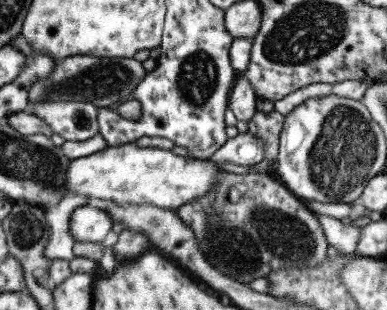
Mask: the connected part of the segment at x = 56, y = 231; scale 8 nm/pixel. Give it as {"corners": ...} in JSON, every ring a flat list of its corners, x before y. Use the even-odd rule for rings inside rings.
{"corners":[[65,195,58,203,55,203,55,206,43,210,47,230,49,230,42,251,45,259,70,261,75,258,72,254,74,240,69,231,69,216,73,209,87,202,89,202,89,196]]}

